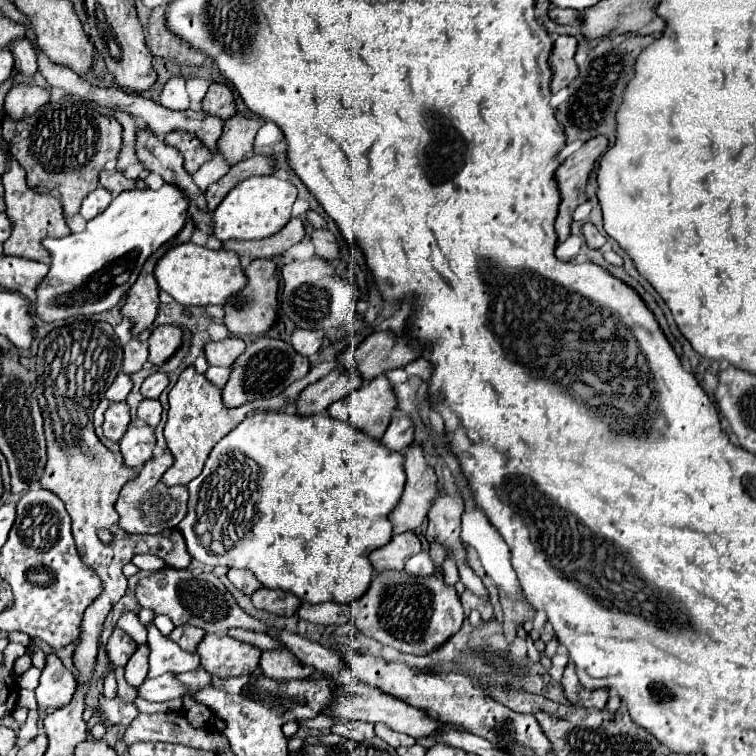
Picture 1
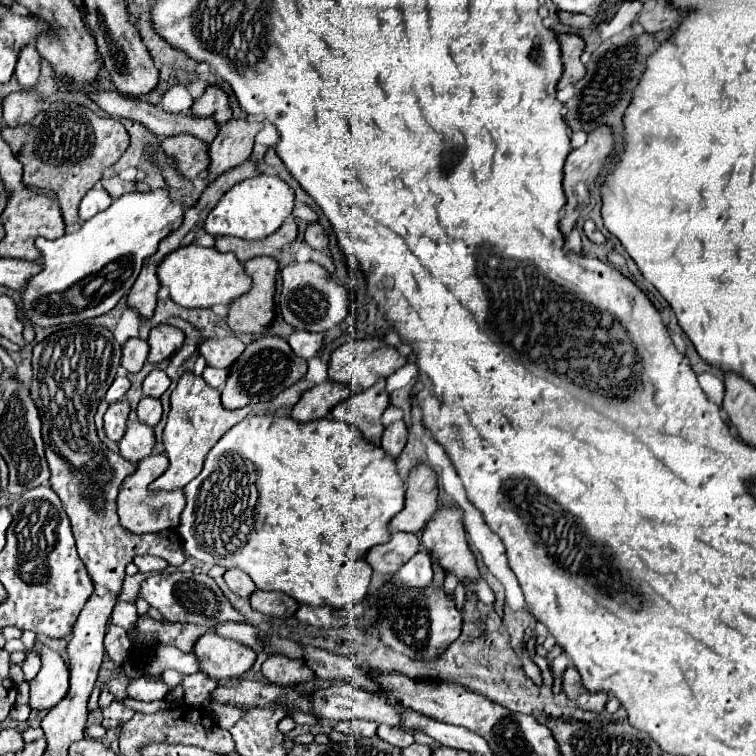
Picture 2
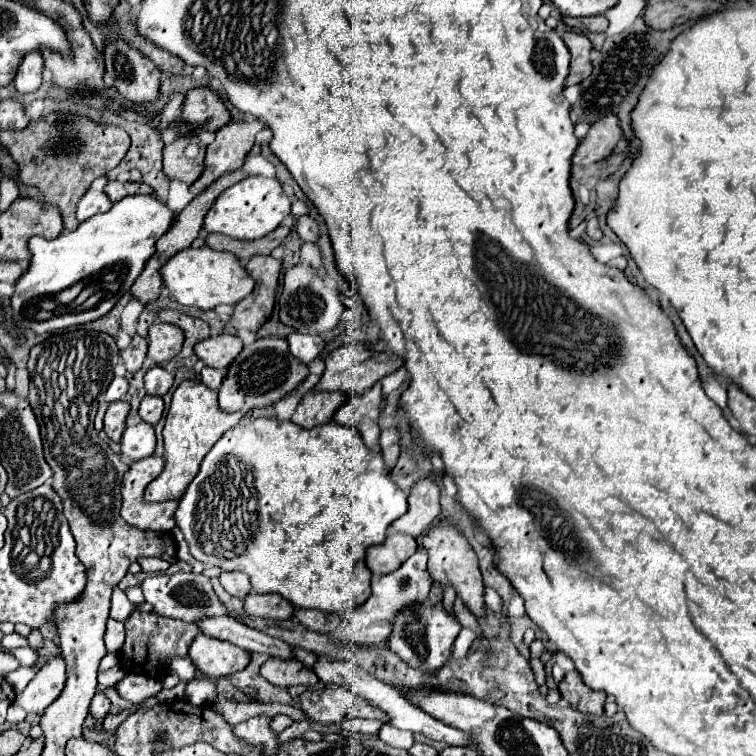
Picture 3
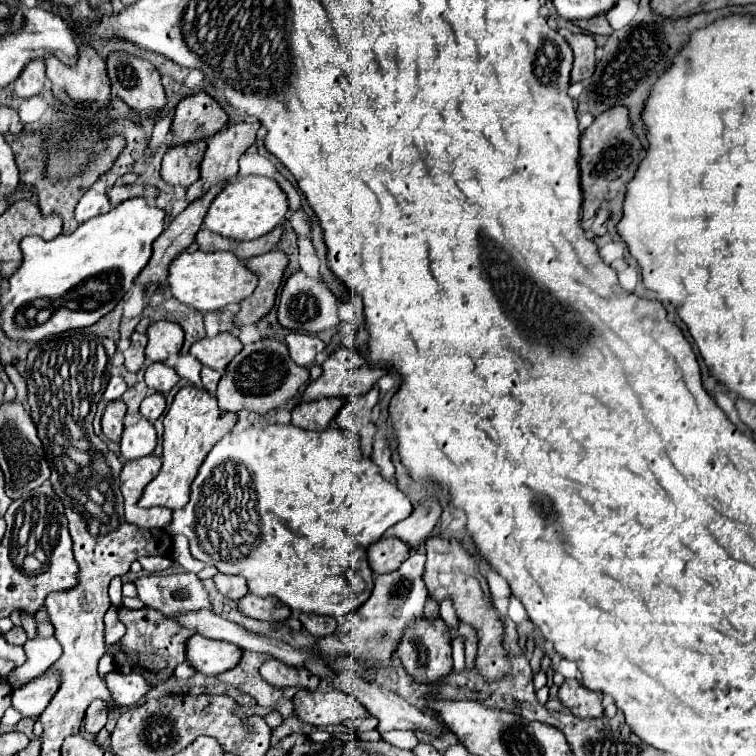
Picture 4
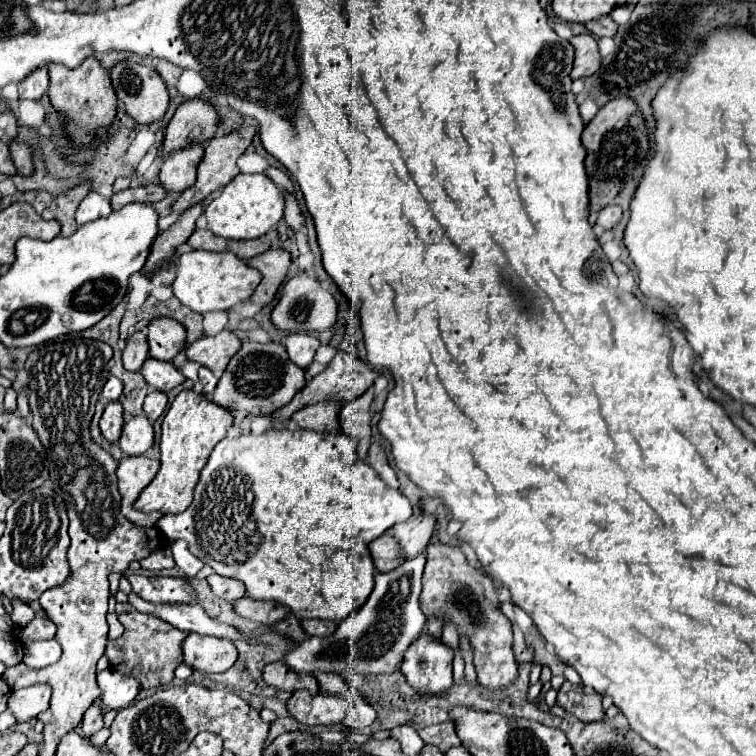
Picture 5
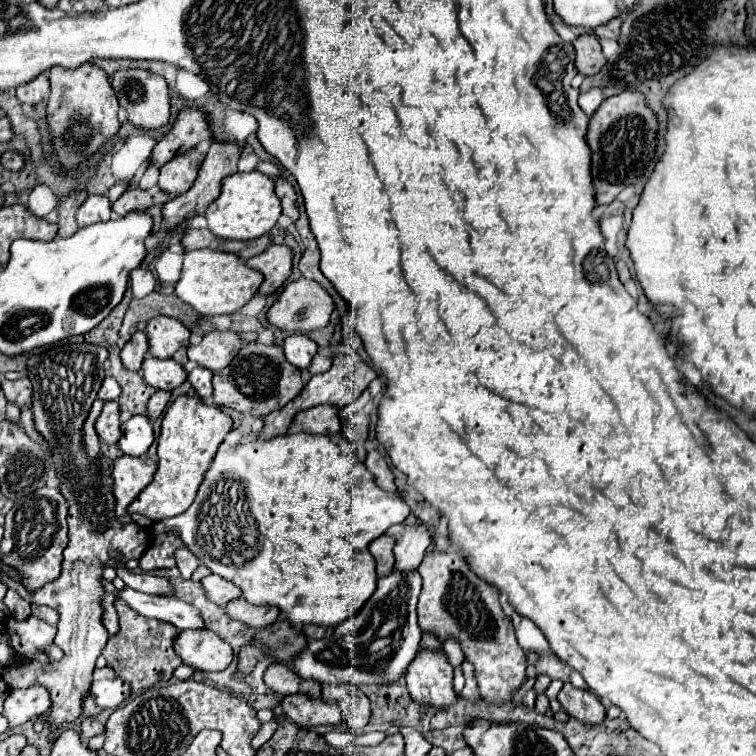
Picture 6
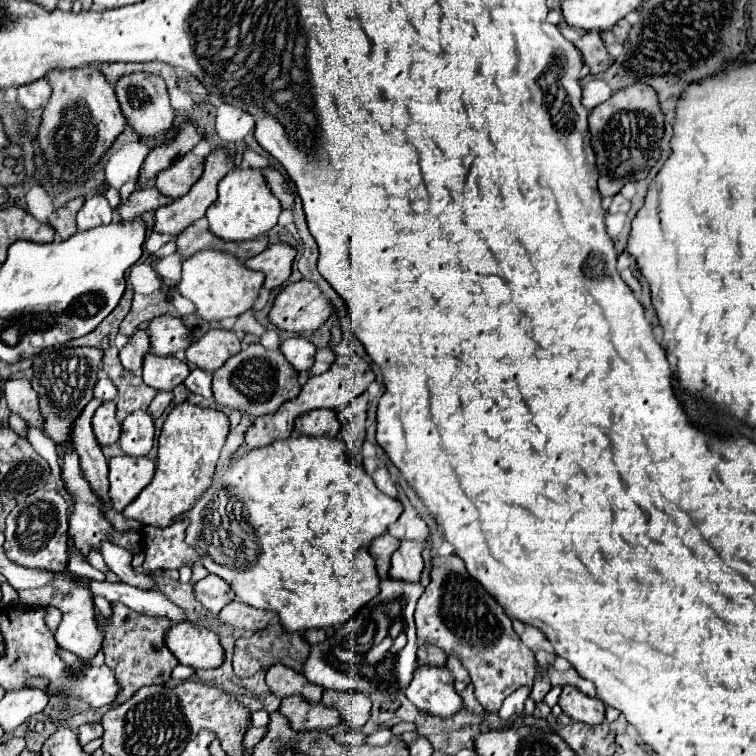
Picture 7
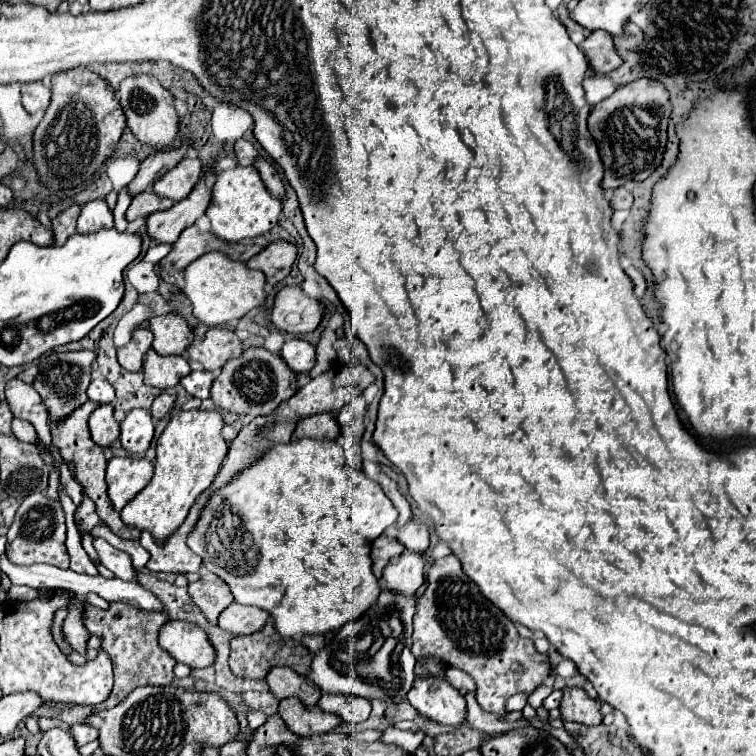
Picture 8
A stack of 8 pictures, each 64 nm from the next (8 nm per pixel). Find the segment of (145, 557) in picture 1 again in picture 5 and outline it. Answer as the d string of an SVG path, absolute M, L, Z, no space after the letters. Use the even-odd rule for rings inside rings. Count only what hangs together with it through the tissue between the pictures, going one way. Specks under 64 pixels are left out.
M166 546L166 548L160 548L158 552L150 554L148 558L142 558L140 564L144 570L164 570L164 568L174 568L174 558L172 558L170 548Z

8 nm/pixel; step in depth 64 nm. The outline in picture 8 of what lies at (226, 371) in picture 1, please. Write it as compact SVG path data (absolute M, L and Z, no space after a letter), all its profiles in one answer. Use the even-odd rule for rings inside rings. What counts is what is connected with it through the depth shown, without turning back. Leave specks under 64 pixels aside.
M198 370L198 372L190 372L186 378L180 380L180 384L186 388L186 392L190 396L196 396L196 398L210 398L210 386L214 382L214 374L206 372L206 370Z

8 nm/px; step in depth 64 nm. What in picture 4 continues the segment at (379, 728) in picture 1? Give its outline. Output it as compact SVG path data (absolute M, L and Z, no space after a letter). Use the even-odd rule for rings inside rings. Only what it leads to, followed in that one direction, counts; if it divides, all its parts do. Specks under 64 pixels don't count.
M390 730L390 732L382 732L382 740L386 740L388 744L394 744L398 748L404 750L412 750L418 744L418 738L412 730Z

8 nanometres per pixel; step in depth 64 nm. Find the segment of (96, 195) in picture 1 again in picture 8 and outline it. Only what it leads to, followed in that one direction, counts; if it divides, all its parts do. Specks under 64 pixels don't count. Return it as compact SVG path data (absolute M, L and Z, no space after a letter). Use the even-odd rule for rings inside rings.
M92 200L82 206L82 212L78 216L78 232L88 234L96 232L100 228L112 228L112 210L108 208L106 200Z

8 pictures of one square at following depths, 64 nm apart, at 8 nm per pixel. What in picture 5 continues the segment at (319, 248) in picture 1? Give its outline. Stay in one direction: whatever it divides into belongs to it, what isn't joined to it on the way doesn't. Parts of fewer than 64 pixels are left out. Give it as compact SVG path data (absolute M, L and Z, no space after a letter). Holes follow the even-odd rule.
M284 194L286 196L286 212L284 212L284 220L286 224L292 228L292 230L302 230L304 228L304 216L298 208L298 202L296 198L292 198L290 194Z

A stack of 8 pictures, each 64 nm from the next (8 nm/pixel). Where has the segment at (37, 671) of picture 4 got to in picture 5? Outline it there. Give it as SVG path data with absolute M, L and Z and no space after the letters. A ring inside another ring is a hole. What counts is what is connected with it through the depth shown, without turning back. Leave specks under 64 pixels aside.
M56 640L24 644L24 664L30 668L50 666L60 658L60 654L62 654L62 648ZM40 662L42 662L42 666L40 666Z

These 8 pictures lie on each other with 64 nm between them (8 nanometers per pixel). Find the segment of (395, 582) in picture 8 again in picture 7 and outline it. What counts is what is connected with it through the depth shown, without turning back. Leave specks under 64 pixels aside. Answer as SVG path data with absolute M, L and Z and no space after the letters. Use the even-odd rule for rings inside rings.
M400 540L400 546L392 556L390 578L406 580L406 582L418 582L422 576L422 570L424 570L422 550L424 550L424 542Z

